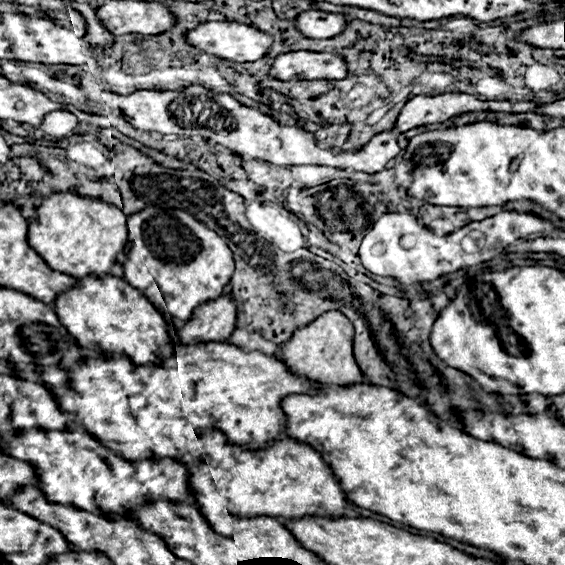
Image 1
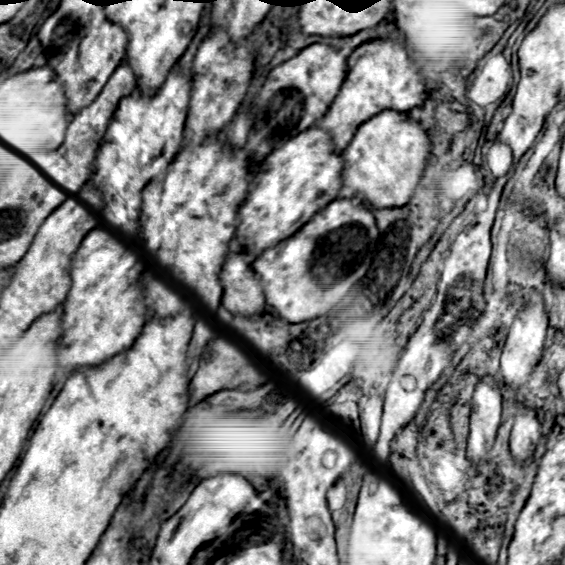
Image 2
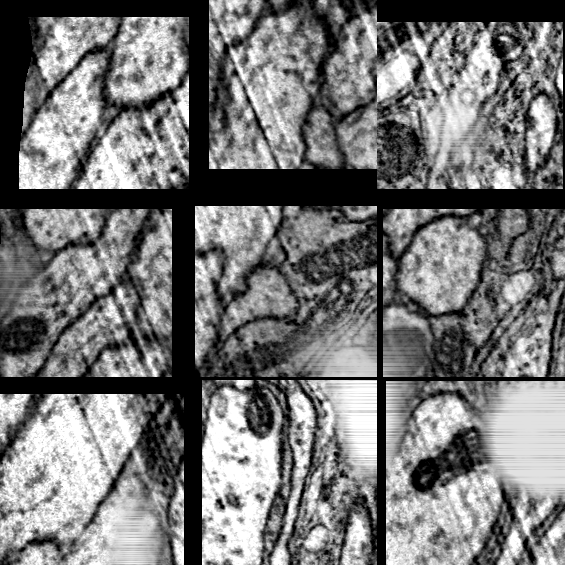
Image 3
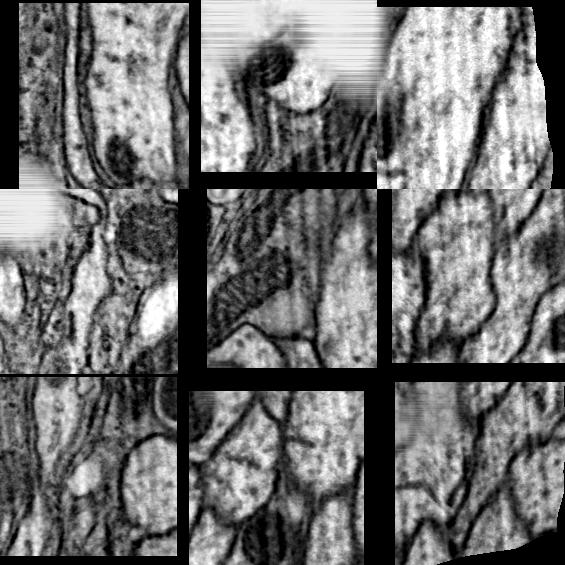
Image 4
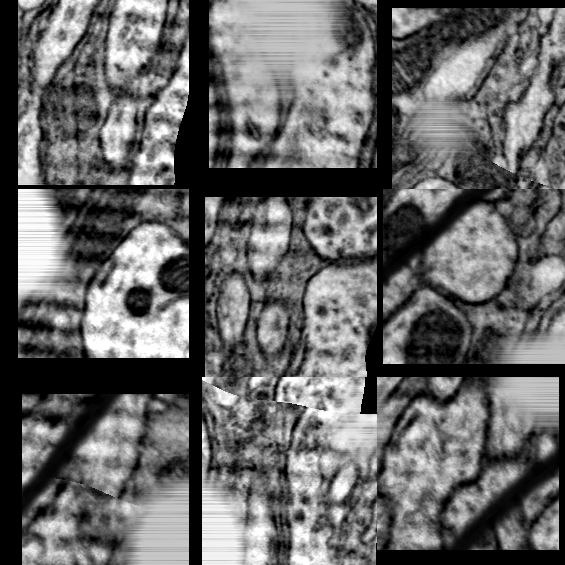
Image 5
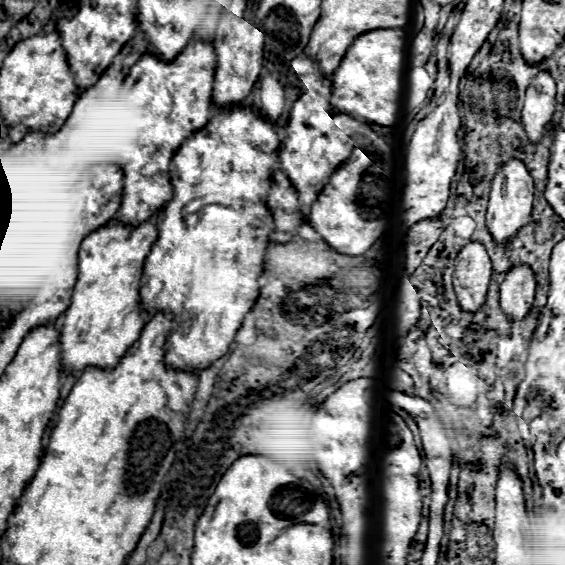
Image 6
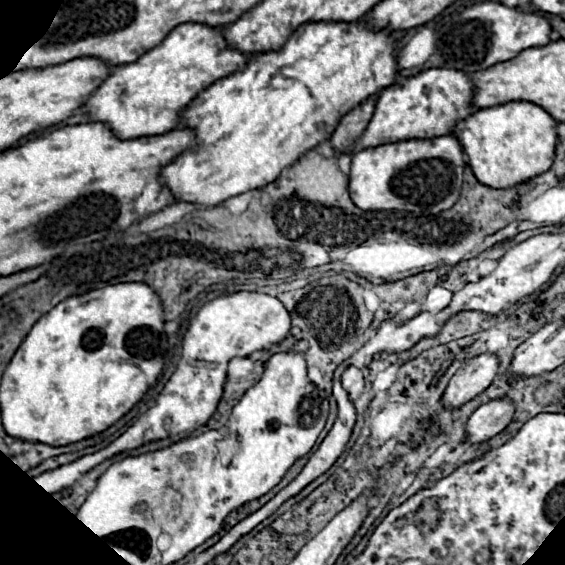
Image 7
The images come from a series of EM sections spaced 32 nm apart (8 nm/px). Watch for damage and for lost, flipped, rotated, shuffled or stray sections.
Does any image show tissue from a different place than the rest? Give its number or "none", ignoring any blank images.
none

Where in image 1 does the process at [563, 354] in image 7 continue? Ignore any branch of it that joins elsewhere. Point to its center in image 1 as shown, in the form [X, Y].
[230, 39]

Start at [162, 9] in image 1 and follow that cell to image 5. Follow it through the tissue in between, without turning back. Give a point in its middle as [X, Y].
[117, 135]

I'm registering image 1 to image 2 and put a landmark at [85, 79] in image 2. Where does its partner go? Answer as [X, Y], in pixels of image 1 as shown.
[39, 541]

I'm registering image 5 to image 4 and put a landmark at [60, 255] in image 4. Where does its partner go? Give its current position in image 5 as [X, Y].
[551, 152]

